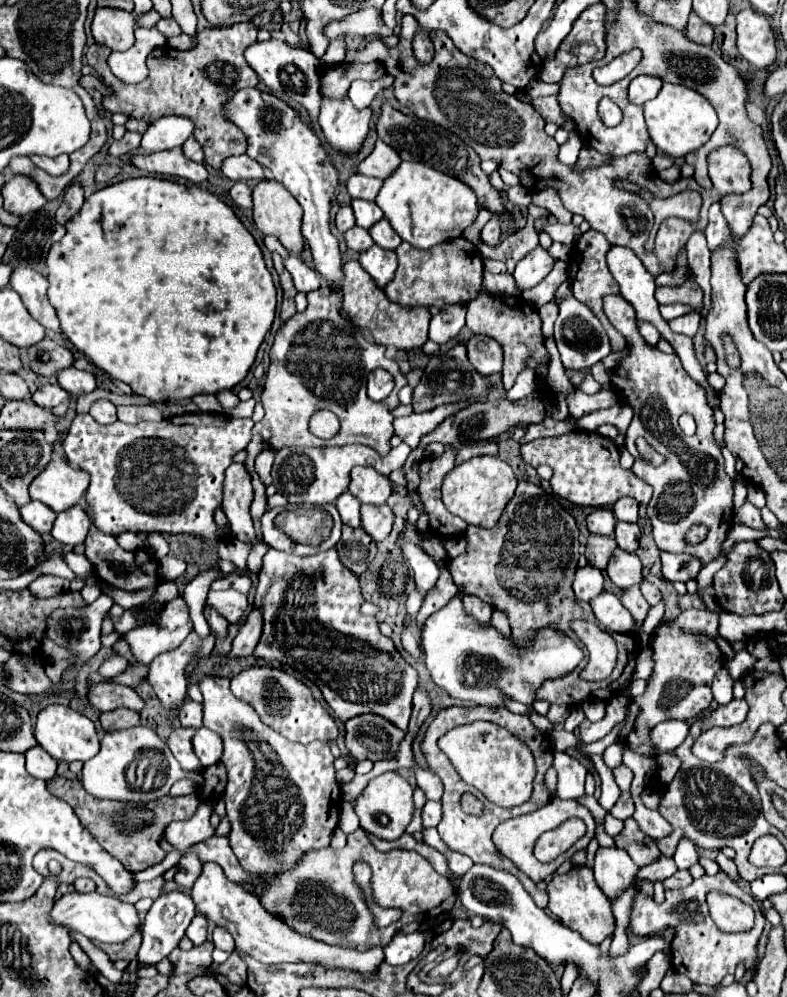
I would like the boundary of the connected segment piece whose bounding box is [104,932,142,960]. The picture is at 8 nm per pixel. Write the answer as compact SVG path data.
M136 932L130 940L126 940L124 944L120 944L120 948L118 948L120 952L118 954L112 954L112 946L104 946L104 950L108 952L110 960L120 960L120 958L134 960L136 954L138 954L138 950L140 950L140 942L142 942L142 932Z

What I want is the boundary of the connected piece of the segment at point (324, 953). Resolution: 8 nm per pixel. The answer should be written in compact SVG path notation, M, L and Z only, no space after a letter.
M204 864L202 874L190 892L190 898L196 904L196 914L210 918L216 926L222 926L232 934L236 942L236 952L246 952L262 964L310 962L310 964L320 964L324 968L342 968L342 970L356 972L364 978L374 978L378 976L380 964L384 962L384 954L380 946L370 948L366 952L358 952L350 948L328 946L324 942L292 932L282 920L276 920L272 914L268 914L264 906L260 904L260 900L256 900L256 896L244 892L238 884L232 884L224 876L218 864Z

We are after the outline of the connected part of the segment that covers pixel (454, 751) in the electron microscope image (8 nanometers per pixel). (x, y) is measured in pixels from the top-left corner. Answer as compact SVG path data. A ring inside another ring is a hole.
M472 722L450 730L440 738L438 744L442 752L448 758L452 758L452 764L458 770L458 774L496 806L514 808L530 798L536 774L534 756L530 748L508 730L492 722Z

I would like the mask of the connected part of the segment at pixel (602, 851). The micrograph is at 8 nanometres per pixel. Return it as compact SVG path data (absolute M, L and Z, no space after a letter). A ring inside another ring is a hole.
M598 848L592 866L598 886L612 900L634 880L634 876L630 876L630 868L636 876L636 864L632 864L632 858L620 848Z

